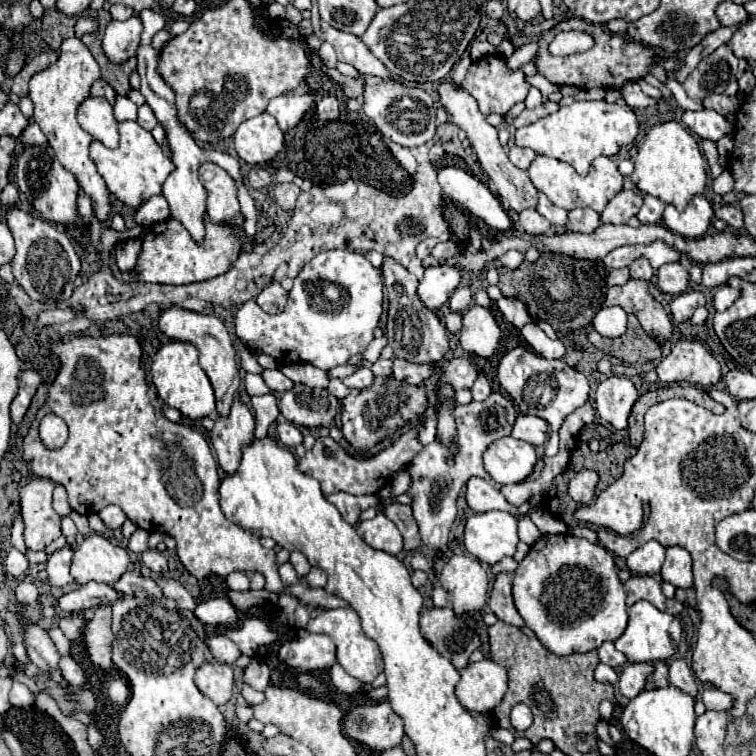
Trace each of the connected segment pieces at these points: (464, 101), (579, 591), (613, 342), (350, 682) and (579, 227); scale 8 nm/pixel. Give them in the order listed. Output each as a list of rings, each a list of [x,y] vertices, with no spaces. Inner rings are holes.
[[[449,79],[441,83],[441,87],[439,87],[439,97],[441,97],[443,107],[445,107],[447,113],[451,115],[451,121],[467,133],[467,139],[471,141],[471,147],[473,147],[473,151],[477,153],[477,159],[479,159],[483,171],[485,171],[485,173],[489,175],[489,179],[493,181],[493,187],[495,187],[499,199],[505,203],[505,207],[511,209],[511,211],[515,211],[515,213],[521,213],[521,211],[527,209],[527,207],[535,207],[535,205],[537,205],[537,189],[533,187],[533,183],[531,183],[531,179],[527,177],[527,173],[525,173],[523,169],[515,167],[515,165],[509,161],[505,149],[501,147],[499,139],[497,139],[497,129],[491,127],[491,125],[485,121],[485,117],[483,117],[481,111],[477,109],[477,101],[475,101],[467,91],[463,91],[463,89],[459,89],[457,85],[453,85]]]
[[[543,535],[533,545],[525,559],[519,563],[513,577],[513,601],[523,617],[525,625],[537,635],[537,639],[555,655],[587,653],[597,649],[603,641],[615,641],[627,627],[625,589],[617,577],[613,555],[599,543],[589,543],[575,535]]]
[[[629,315],[629,327],[617,339],[607,339],[593,331],[593,345],[603,353],[628,364],[643,364],[654,358],[661,358],[662,354],[661,345],[653,343],[653,339],[645,335],[635,315]]]
[[[335,663],[335,665],[329,669],[329,675],[331,675],[331,683],[333,683],[341,693],[351,695],[351,693],[357,693],[357,691],[361,689],[361,681],[357,681],[357,679],[351,677],[351,675],[347,675],[345,669],[343,669],[339,663]]]
[[[575,207],[569,211],[567,219],[567,229],[569,231],[579,231],[579,233],[593,233],[601,225],[599,213],[593,211],[591,207]]]

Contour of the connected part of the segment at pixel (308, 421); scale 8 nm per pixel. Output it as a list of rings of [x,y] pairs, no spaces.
[[[297,383],[279,399],[281,415],[301,427],[329,427],[339,413],[339,399],[327,389]]]

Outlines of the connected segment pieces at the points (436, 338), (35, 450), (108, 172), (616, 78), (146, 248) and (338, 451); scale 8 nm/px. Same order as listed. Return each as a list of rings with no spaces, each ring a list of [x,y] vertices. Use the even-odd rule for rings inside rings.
[[[387,255],[383,259],[381,271],[383,271],[385,287],[387,287],[387,297],[389,297],[387,337],[395,355],[411,363],[429,361],[429,363],[439,365],[449,349],[449,339],[447,339],[447,331],[441,319],[433,311],[425,311],[425,307],[421,307],[421,301],[417,299],[417,277],[411,275],[393,257],[387,257]]]
[[[111,335],[99,339],[75,337],[71,341],[51,345],[51,351],[61,359],[61,371],[49,387],[49,397],[37,411],[23,445],[23,459],[29,463],[33,473],[63,485],[67,489],[69,505],[81,515],[93,515],[107,505],[119,505],[137,527],[145,531],[163,531],[175,537],[183,567],[197,579],[205,579],[209,575],[225,579],[233,571],[259,571],[267,579],[265,587],[271,593],[281,593],[285,585],[277,573],[275,551],[265,549],[255,533],[247,533],[229,521],[219,507],[221,479],[217,461],[207,449],[205,437],[191,427],[163,417],[163,403],[157,391],[145,381],[137,339],[131,335]],[[47,413],[61,417],[69,427],[69,439],[59,449],[49,449],[39,437],[39,423]]]
[[[123,121],[119,125],[119,133],[121,133],[121,143],[117,149],[109,149],[101,141],[93,141],[91,159],[95,161],[99,175],[105,179],[107,189],[125,205],[139,207],[149,197],[161,193],[165,179],[173,171],[173,163],[155,143],[153,135],[143,127],[139,127],[135,121]]]
[[[569,19],[563,21],[561,25],[557,25],[551,31],[545,31],[543,37],[539,39],[539,49],[537,49],[537,57],[535,57],[535,65],[537,71],[551,83],[555,85],[575,85],[581,89],[591,89],[591,87],[615,87],[619,89],[625,81],[635,81],[639,77],[643,77],[649,71],[649,63],[655,57],[653,49],[645,47],[643,43],[637,43],[625,35],[617,35],[611,33],[607,35],[607,31],[601,25],[589,25],[583,19]],[[567,25],[567,27],[565,27]],[[561,29],[591,29],[593,37],[595,37],[595,47],[579,53],[579,55],[569,55],[569,57],[555,57],[549,53],[549,43],[553,41],[553,37],[561,31]]]
[[[207,213],[203,215],[203,219],[207,219],[207,235],[199,243],[189,235],[189,231],[185,231],[185,227],[177,219],[165,219],[151,225],[143,237],[143,247],[133,267],[135,281],[185,285],[205,281],[229,271],[241,253],[241,239],[235,235],[235,229],[231,225],[215,225],[209,221]]]
[[[421,425],[409,429],[407,433],[403,433],[391,447],[383,449],[381,453],[377,453],[371,459],[353,459],[349,457],[331,437],[323,437],[317,439],[313,449],[309,449],[299,461],[297,461],[297,469],[309,477],[315,477],[321,483],[323,495],[331,495],[337,491],[345,491],[351,495],[367,495],[367,493],[377,493],[379,489],[383,489],[385,485],[391,483],[389,473],[399,469],[399,467],[407,467],[409,461],[413,459],[413,455],[417,455],[423,447],[417,441],[417,431],[421,429]]]

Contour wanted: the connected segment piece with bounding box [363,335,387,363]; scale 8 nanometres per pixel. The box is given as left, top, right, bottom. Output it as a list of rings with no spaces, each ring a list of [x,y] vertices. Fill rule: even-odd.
[[[383,335],[381,339],[373,339],[369,345],[367,345],[367,349],[365,349],[365,353],[363,353],[363,359],[367,359],[367,361],[377,361],[379,359],[379,355],[381,355],[381,349],[387,345],[387,337]]]

